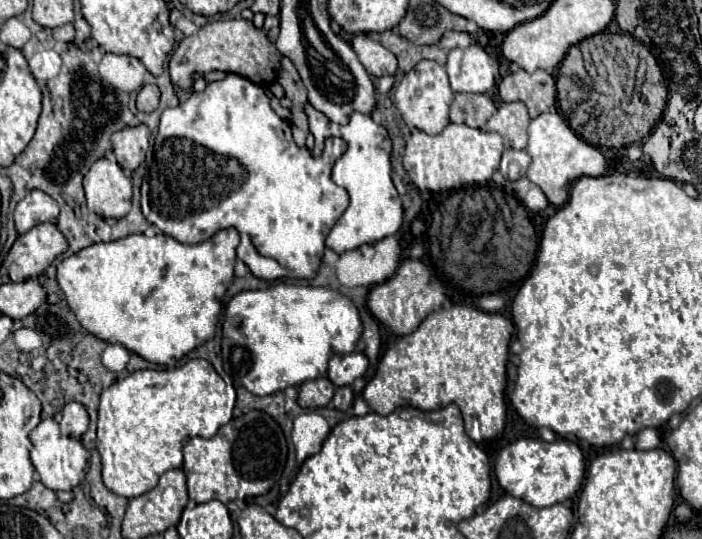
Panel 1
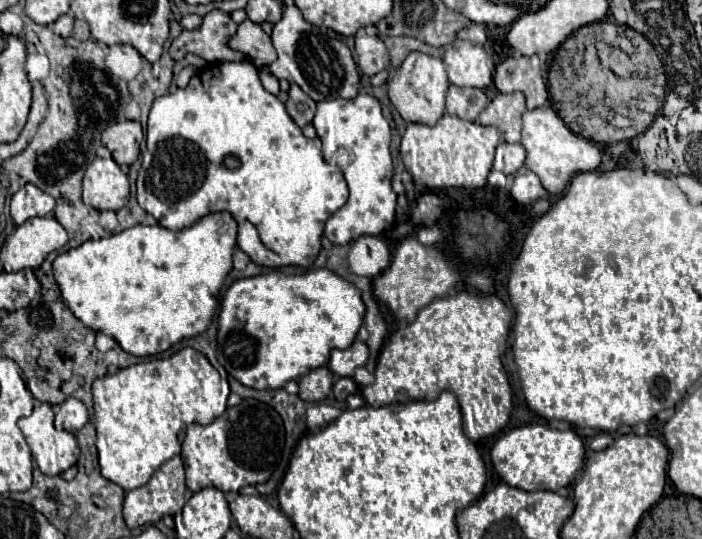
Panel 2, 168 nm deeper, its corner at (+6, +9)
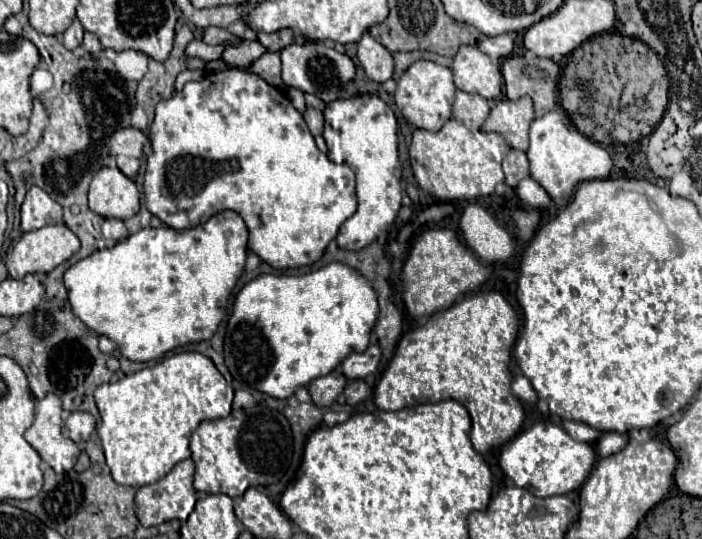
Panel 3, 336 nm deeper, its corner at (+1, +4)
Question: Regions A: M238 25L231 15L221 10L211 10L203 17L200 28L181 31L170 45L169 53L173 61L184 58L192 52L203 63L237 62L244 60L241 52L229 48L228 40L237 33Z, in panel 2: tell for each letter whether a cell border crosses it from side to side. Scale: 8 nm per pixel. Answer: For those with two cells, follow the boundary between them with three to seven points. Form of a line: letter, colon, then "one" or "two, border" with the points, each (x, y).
A: one

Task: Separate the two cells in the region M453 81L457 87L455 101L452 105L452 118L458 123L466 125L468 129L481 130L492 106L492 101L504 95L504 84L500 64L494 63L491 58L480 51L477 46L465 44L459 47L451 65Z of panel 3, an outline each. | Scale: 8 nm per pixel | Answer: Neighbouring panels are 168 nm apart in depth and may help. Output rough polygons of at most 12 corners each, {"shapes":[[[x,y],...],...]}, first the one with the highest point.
{"shapes":[[[477,46],[459,47],[451,65],[457,90],[496,101],[500,64]],[[457,90],[452,118],[481,130],[492,101]]]}

